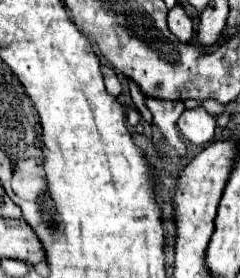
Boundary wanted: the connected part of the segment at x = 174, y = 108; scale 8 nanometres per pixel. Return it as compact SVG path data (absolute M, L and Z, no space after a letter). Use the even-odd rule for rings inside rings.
M146 98L146 106L152 112L154 124L160 128L164 138L182 154L186 154L186 146L180 140L180 134L176 132L176 120L180 118L184 104L182 102L168 102L168 100L158 100L158 98Z

